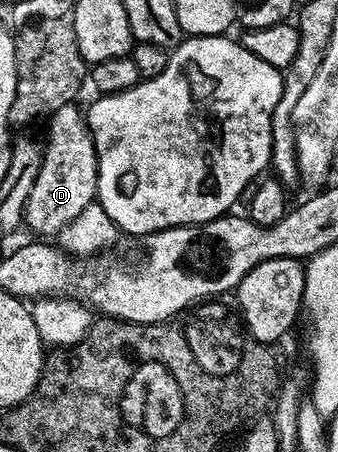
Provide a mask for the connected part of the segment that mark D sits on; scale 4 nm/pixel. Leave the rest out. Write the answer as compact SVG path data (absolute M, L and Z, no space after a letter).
M70 104L59 108L51 115L48 122L49 139L44 139L43 142L39 176L31 184L31 196L25 202L24 225L30 226L37 233L34 235L37 236L60 235L64 226L71 224L71 220L75 220L75 216L79 216L79 212L83 212L83 208L94 205L97 197L97 153L89 125L85 123L82 107Z

